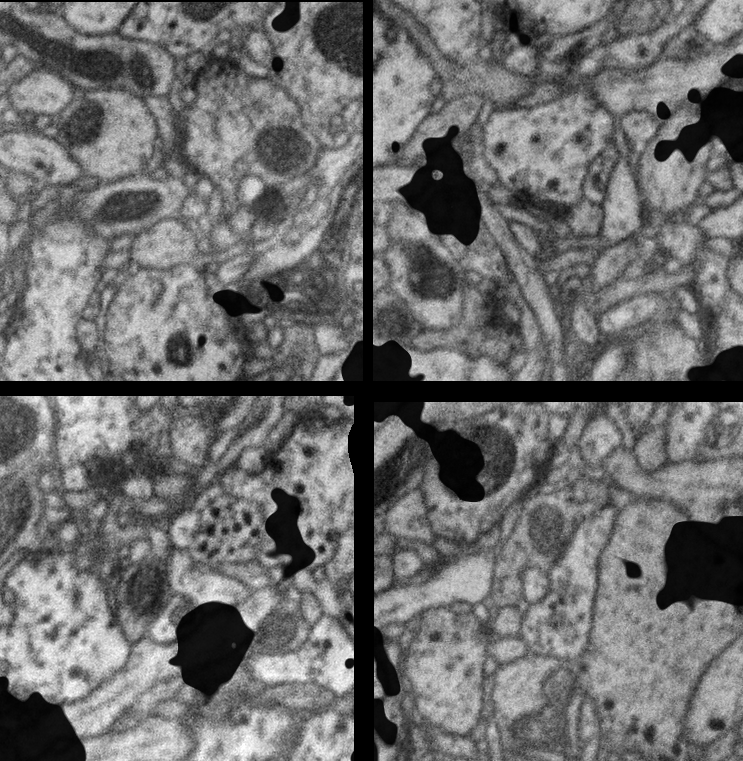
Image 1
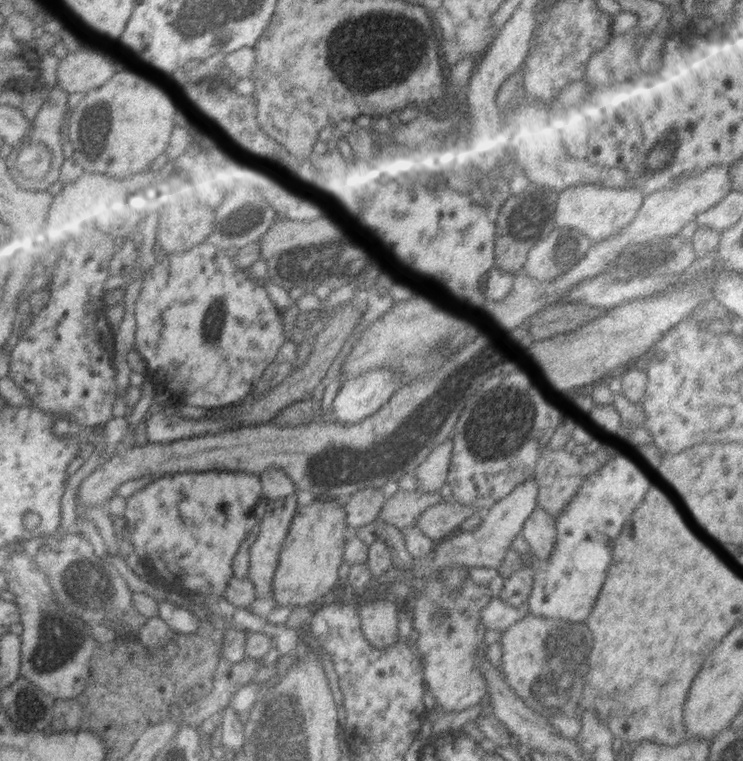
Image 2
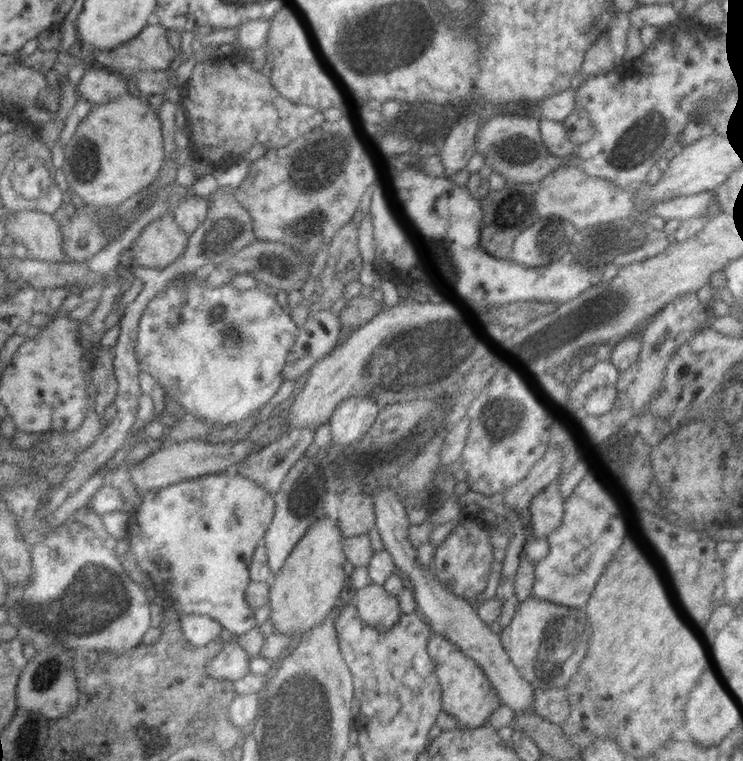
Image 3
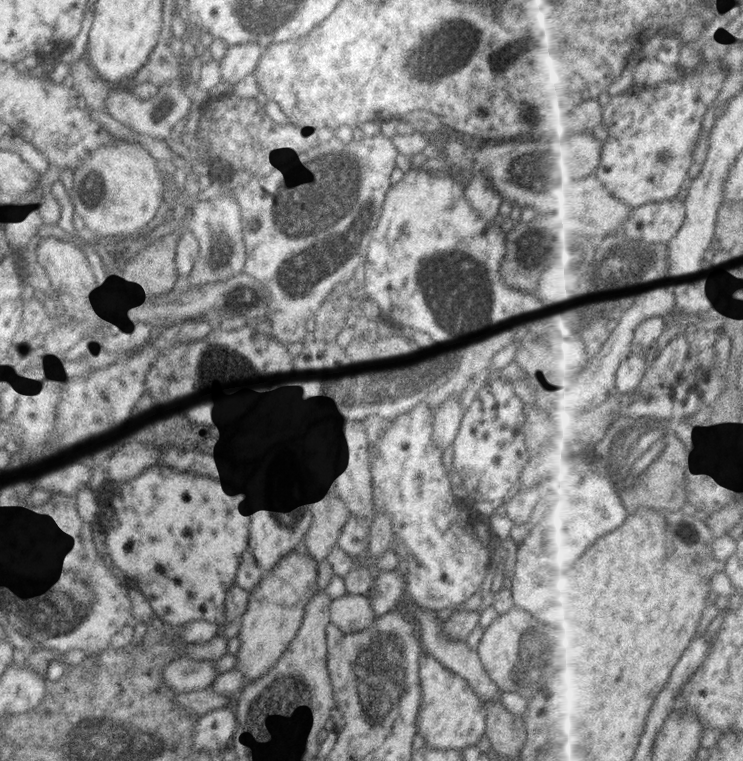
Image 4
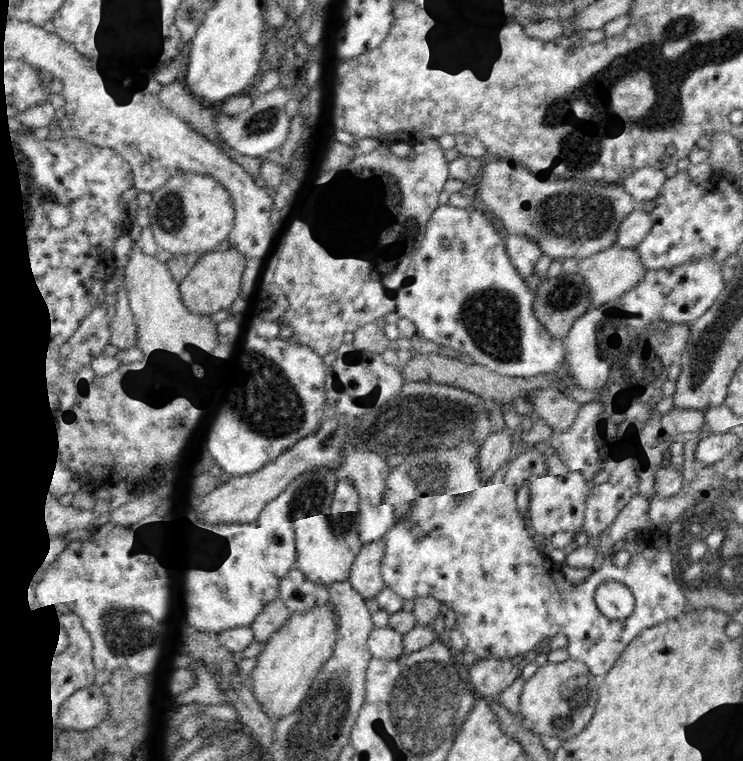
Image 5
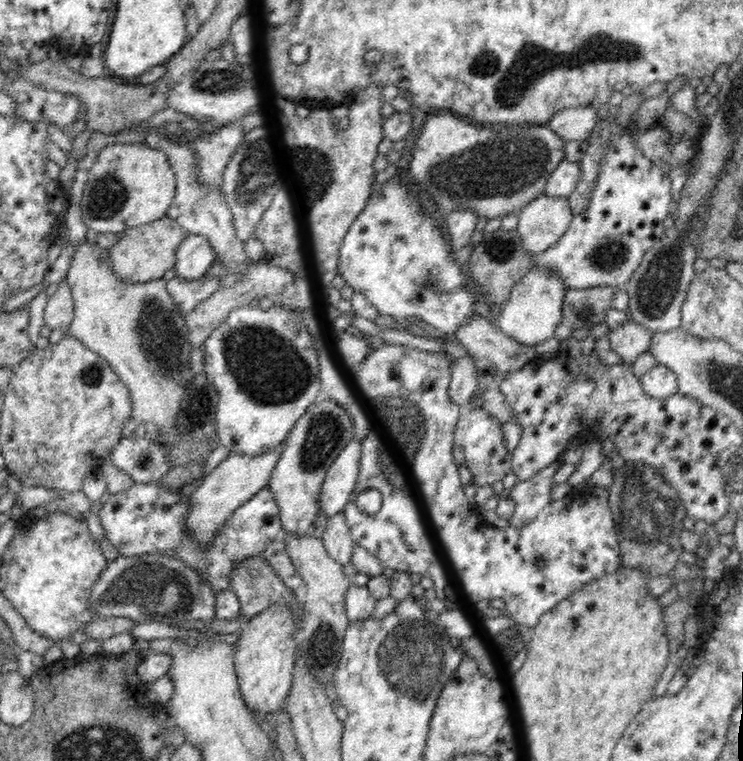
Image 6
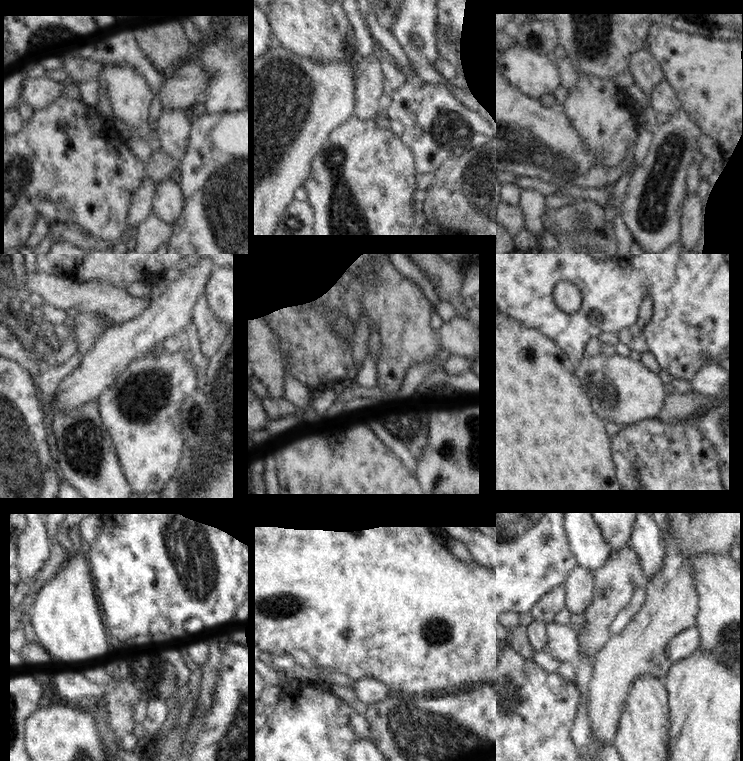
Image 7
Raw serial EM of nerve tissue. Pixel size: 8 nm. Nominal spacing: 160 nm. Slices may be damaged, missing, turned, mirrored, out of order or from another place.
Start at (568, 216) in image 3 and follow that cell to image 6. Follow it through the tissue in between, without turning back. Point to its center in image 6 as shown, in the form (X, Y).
(541, 224)

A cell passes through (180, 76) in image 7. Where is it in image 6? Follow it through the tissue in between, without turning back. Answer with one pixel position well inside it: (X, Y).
(484, 339)

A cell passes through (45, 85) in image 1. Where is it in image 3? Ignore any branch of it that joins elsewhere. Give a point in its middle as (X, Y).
(100, 86)

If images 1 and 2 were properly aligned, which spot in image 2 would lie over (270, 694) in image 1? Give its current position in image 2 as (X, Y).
(654, 313)

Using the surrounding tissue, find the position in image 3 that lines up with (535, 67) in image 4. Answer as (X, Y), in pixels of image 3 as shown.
(499, 46)

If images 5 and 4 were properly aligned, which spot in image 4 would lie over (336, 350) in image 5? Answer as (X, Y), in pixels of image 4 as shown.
(308, 339)

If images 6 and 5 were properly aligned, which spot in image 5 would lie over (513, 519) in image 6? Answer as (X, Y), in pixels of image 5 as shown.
(587, 564)

